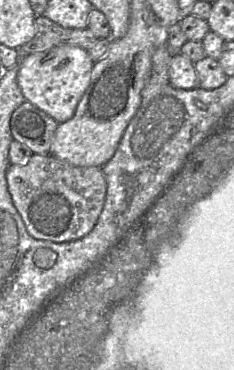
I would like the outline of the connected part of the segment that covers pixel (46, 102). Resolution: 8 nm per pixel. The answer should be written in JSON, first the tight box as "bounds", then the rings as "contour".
{"bounds":[17,44,95,123],"contour":[[[62,44],[47,51],[23,56],[18,64],[17,82],[24,98],[63,123],[70,120],[91,81],[95,62],[87,50]]]}

